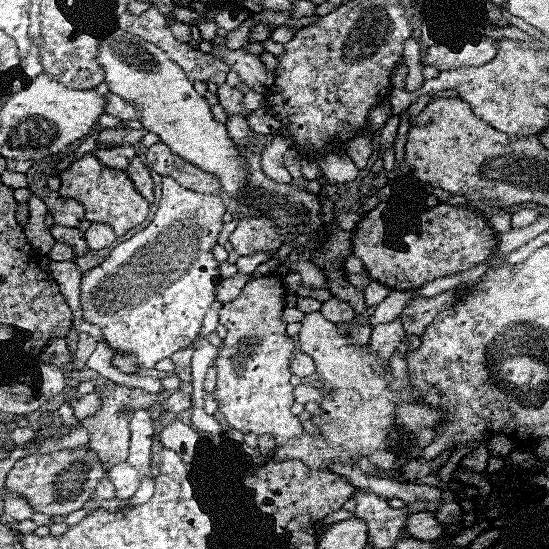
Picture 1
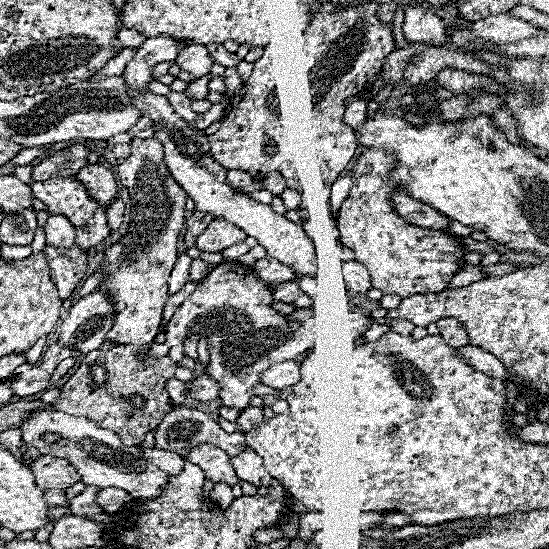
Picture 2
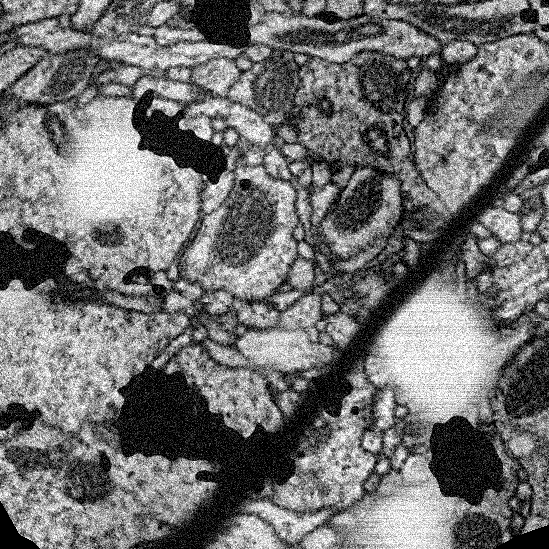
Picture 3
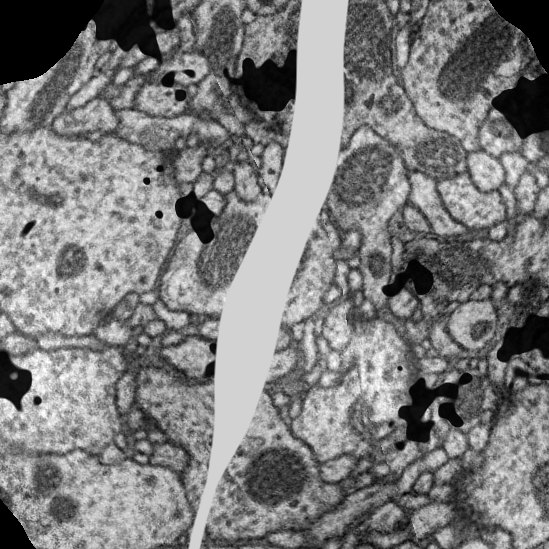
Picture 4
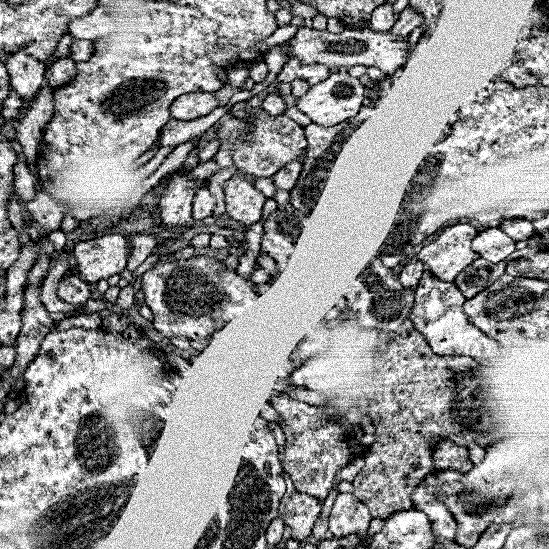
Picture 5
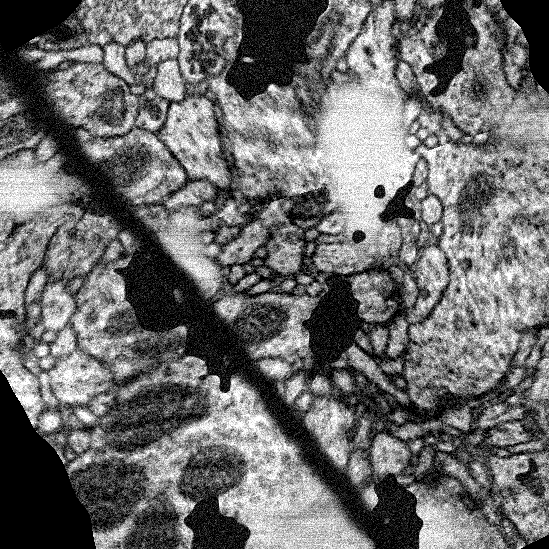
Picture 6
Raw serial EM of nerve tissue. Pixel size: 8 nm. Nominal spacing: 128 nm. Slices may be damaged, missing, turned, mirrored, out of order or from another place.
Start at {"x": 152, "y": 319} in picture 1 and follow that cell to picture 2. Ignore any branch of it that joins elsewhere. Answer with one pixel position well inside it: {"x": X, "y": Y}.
{"x": 137, "y": 271}

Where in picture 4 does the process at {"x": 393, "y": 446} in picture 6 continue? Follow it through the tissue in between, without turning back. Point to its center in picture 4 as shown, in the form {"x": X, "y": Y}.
{"x": 174, "y": 457}

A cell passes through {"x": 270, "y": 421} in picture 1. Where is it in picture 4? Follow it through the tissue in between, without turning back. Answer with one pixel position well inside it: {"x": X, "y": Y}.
{"x": 224, "y": 267}

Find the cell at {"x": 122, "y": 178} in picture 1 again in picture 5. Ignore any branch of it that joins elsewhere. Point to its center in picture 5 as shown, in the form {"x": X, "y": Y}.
{"x": 448, "y": 255}

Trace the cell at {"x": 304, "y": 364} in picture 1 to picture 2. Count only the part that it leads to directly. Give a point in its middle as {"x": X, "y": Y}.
{"x": 286, "y": 374}

